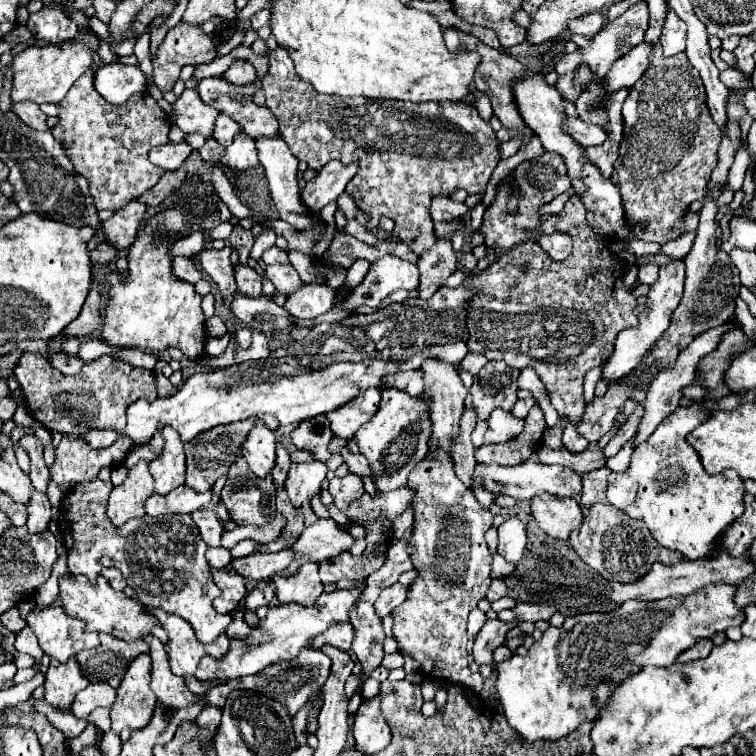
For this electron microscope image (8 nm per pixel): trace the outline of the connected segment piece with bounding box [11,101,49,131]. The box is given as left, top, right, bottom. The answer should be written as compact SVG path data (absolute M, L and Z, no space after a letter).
M19 101L19 103L13 103L11 105L11 111L15 115L19 115L19 119L23 123L27 123L31 129L39 129L39 131L47 131L49 127L45 125L45 113L35 105L35 103L29 103L29 101Z

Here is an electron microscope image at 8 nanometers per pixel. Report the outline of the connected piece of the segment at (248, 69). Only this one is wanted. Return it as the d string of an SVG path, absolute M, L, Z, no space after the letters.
M237 59L229 65L229 71L225 71L221 75L225 81L231 81L231 83L237 83L237 85L249 85L257 79L255 75L255 69L249 61L243 61L243 59Z

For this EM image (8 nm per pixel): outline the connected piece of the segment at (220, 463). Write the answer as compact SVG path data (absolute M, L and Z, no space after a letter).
M255 417L251 421L237 421L231 425L221 425L221 427L209 429L207 433L201 433L199 437L185 443L185 455L187 455L187 481L185 481L185 485L191 487L193 491L199 491L199 493L211 491L213 483L221 475L227 475L229 467L233 465L233 461L237 457L241 443L247 439L247 433L257 419L265 419L265 417Z

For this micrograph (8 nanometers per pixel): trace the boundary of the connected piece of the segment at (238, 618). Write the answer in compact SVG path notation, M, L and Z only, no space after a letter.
M235 609L235 613L231 613L231 615L233 615L233 623L227 627L229 637L233 637L233 635L241 637L243 633L249 633L249 625L243 621L243 611Z

